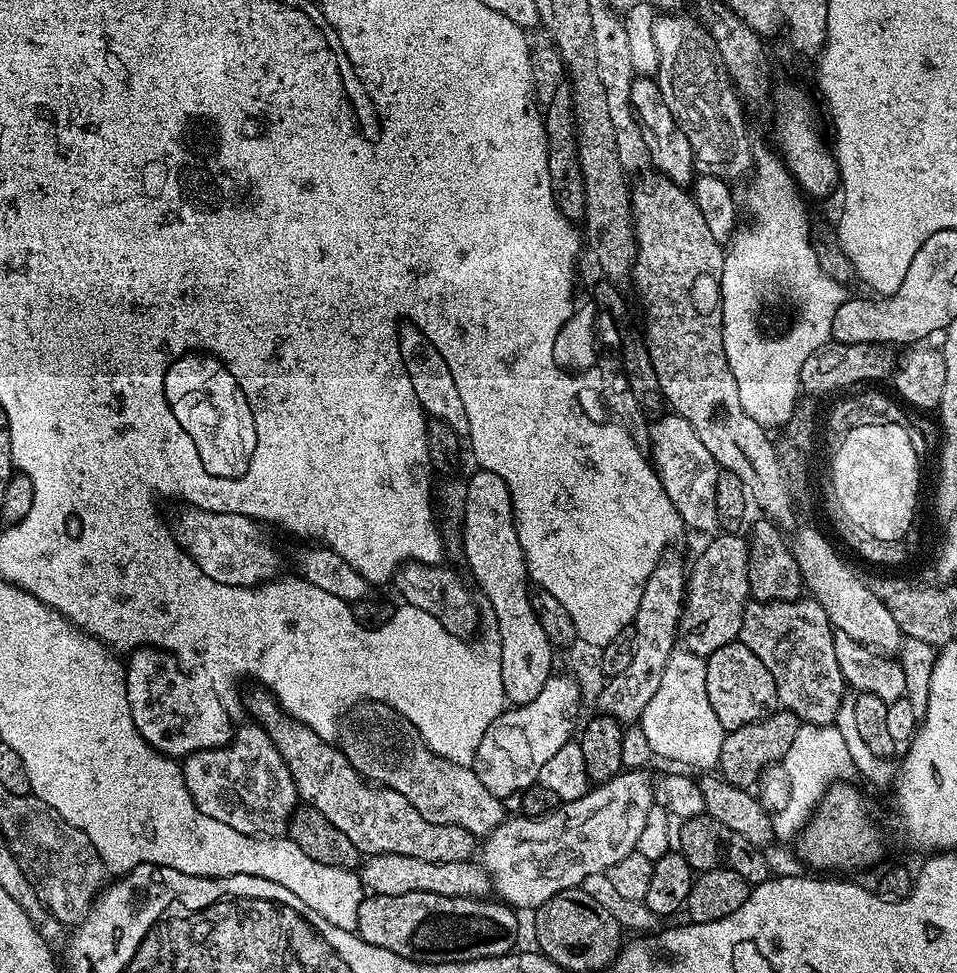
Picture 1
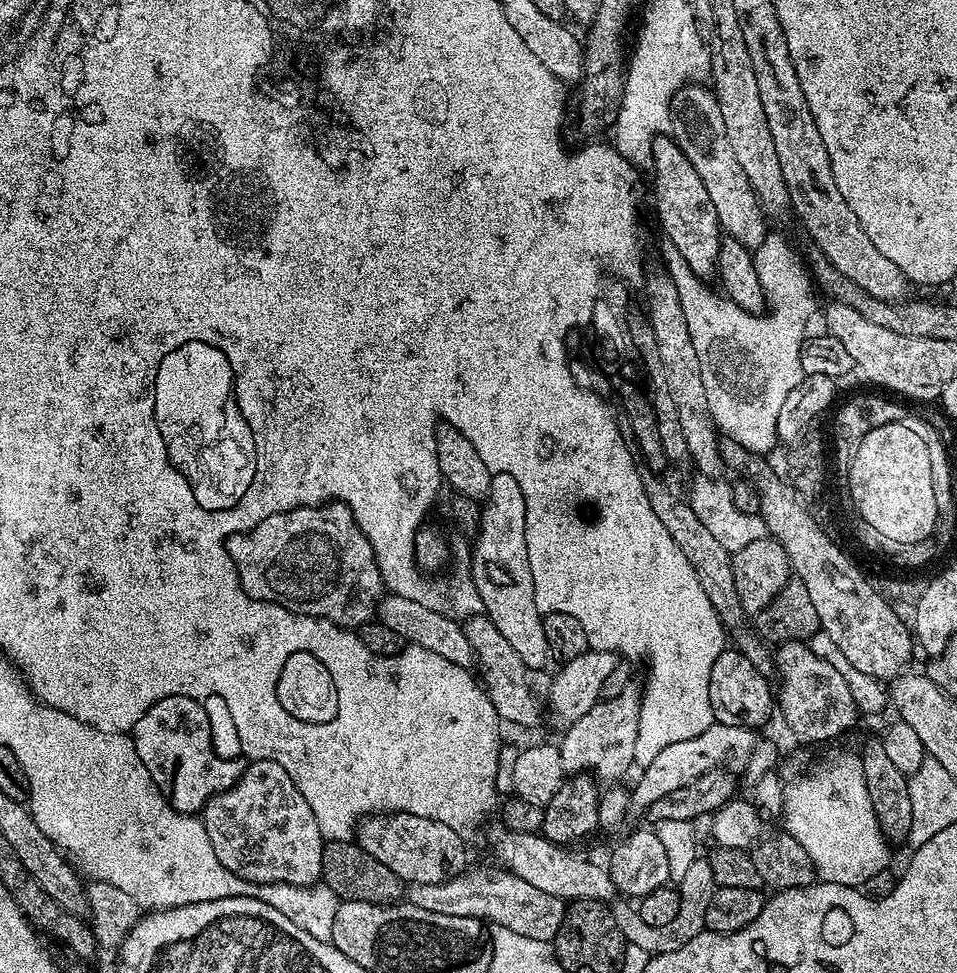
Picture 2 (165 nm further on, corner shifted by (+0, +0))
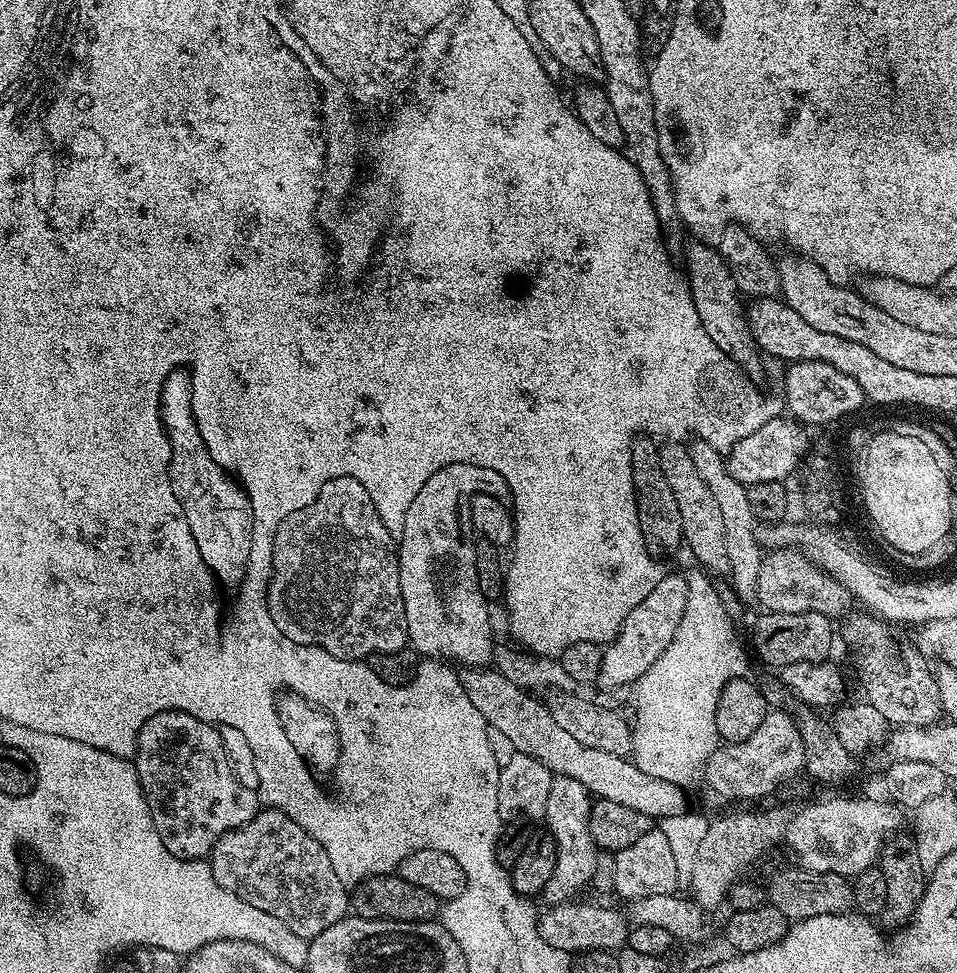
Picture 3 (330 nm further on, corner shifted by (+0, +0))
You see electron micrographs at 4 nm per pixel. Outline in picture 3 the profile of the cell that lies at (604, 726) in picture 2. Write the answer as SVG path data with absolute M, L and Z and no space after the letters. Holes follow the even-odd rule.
M556 776L550 786L550 798L546 798L544 820L548 824L547 835L556 846L556 865L546 889L546 896L552 899L553 905L571 901L575 892L580 892L591 885L594 874L595 856L598 851L592 841L588 816L592 812L594 800L582 782L574 782L569 776Z

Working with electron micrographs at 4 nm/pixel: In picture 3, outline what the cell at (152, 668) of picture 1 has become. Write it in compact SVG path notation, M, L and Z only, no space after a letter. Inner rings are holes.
M159 712L154 718L147 720L136 739L134 763L136 765L136 773L140 779L140 785L144 791L144 797L150 806L150 814L154 818L154 826L162 838L162 846L166 846L166 850L170 850L170 854L174 854L174 858L179 860L202 860L211 857L212 847L216 845L218 838L222 838L227 832L233 832L235 828L240 828L246 822L250 822L250 818L254 818L261 807L262 801L257 792L246 790L245 787L239 787L237 782L233 780L230 762L225 760L224 752L220 749L220 740L210 730L210 724L206 724L185 712Z

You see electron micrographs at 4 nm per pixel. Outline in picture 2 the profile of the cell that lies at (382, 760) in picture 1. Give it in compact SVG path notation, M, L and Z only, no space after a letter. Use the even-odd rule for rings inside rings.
M501 831L500 845L496 848L496 856L507 871L512 872L522 882L530 882L530 886L543 890L545 894L554 894L554 898L565 902L575 900L600 900L608 902L617 895L614 882L610 878L607 867L603 863L595 864L572 852L569 847L552 844L542 834L535 832Z

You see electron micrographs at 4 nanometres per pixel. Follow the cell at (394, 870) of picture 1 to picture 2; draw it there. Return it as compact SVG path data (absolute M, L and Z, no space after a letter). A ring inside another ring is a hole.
M473 867L459 876L453 876L451 880L443 880L441 884L409 884L406 888L407 903L434 914L474 916L481 922L490 920L491 925L509 928L514 930L514 934L534 938L538 942L552 942L563 924L565 901L554 898L554 894L537 890L530 886L530 882L522 882L522 878L503 867L495 867Z

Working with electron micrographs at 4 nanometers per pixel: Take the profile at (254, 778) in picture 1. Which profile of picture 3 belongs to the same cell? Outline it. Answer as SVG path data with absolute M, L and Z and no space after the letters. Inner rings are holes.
M265 807L263 810L257 811L256 816L250 818L250 822L246 822L240 828L235 828L233 832L227 832L222 838L218 838L218 842L212 847L210 863L212 865L212 876L218 882L218 886L230 890L230 894L242 898L242 902L250 902L250 906L258 906L258 910L266 910L266 914L281 920L294 935L300 936L306 941L322 934L322 930L326 930L326 926L334 926L334 922L338 922L343 916L349 915L349 889L340 881L338 874L334 874L334 866L330 866L330 858L326 858L326 850L314 837L306 834L302 830L302 826L298 826L298 822L294 822L294 818L290 818L284 812L279 812L277 808Z

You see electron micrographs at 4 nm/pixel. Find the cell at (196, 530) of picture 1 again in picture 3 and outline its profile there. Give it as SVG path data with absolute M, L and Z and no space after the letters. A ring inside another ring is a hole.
M352 476L334 478L329 484L324 485L310 506L299 508L294 516L288 516L278 526L278 534L274 538L272 551L272 581L268 583L268 609L274 622L286 638L299 644L313 644L326 649L343 660L367 661L374 654L390 654L403 652L408 644L408 631L404 617L404 603L402 602L402 586L400 585L400 558L398 555L397 541L388 533L370 494L366 494L366 486Z

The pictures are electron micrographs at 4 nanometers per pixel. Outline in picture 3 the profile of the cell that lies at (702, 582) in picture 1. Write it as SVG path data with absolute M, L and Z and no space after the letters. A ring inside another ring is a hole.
M791 546L769 551L761 559L756 600L764 612L778 614L817 612L829 618L847 617L850 612L848 607L854 604L853 596L846 586L842 586L842 582L823 572L809 556Z

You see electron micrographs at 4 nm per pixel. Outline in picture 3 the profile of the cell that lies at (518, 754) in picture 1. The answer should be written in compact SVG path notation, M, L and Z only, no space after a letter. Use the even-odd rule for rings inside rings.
M661 575L658 586L654 586L654 590L650 590L650 594L642 598L642 602L634 606L634 610L630 610L618 635L608 641L602 658L601 677L605 681L615 682L618 686L635 685L643 681L652 671L654 662L658 662L658 658L676 636L678 626L686 614L687 605L687 579L683 575L681 577Z

